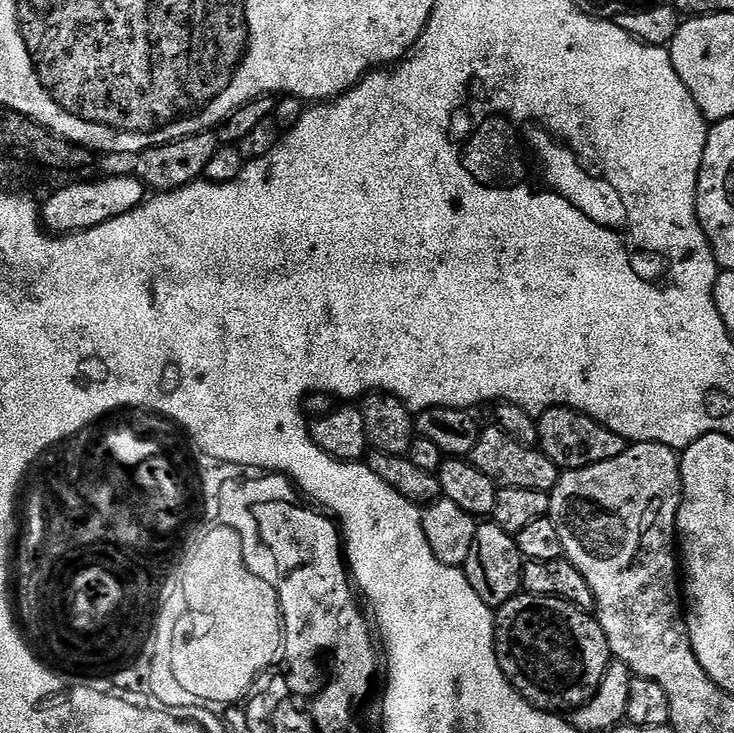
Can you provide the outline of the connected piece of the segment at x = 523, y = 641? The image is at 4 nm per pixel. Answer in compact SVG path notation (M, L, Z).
M521 594L495 609L496 657L512 689L545 714L568 714L594 698L612 651L595 615L549 596Z

